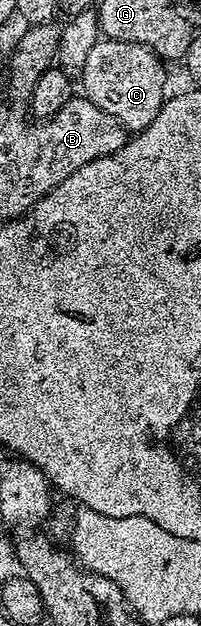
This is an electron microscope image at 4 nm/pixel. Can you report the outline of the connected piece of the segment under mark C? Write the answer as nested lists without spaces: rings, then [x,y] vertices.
[[[103,38],[95,43],[93,49],[90,49],[89,56],[86,57],[80,86],[84,89],[83,94],[86,99],[118,120],[130,133],[135,133],[148,128],[164,106],[167,94],[165,67],[167,67],[165,62],[146,46],[138,45],[136,42]]]

